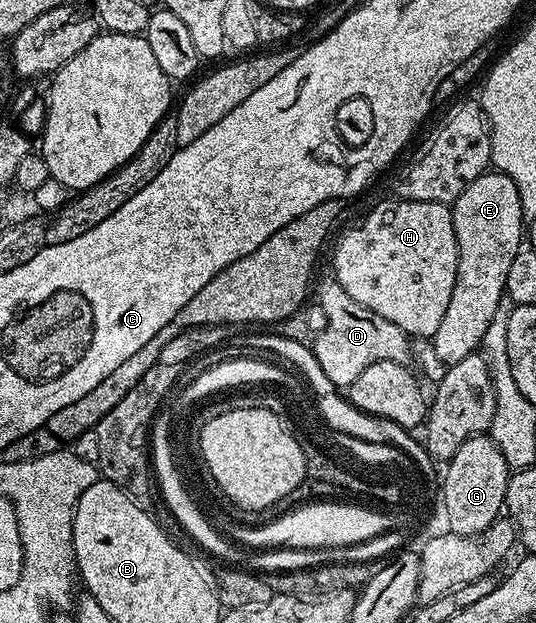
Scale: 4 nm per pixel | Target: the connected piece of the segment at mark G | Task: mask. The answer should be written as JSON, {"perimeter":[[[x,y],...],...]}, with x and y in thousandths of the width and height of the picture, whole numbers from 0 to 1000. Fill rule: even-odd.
{"perimeter":[[[910,698],[884,700],[858,714],[830,753],[821,772],[821,804],[825,798],[838,854],[868,862],[901,859],[918,838],[931,835],[942,807],[942,783],[955,754],[940,730],[933,730],[933,721]]]}

